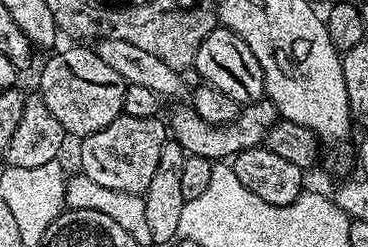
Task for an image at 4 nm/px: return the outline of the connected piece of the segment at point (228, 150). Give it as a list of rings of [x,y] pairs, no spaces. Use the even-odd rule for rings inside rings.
[[[268,98],[257,100],[254,104],[245,105],[239,111],[238,117],[231,124],[213,124],[200,118],[193,106],[178,108],[168,119],[168,128],[172,138],[191,156],[208,158],[212,162],[222,162],[233,158],[239,152],[249,148],[259,147],[265,141],[268,130],[278,123],[280,117],[276,106]]]

